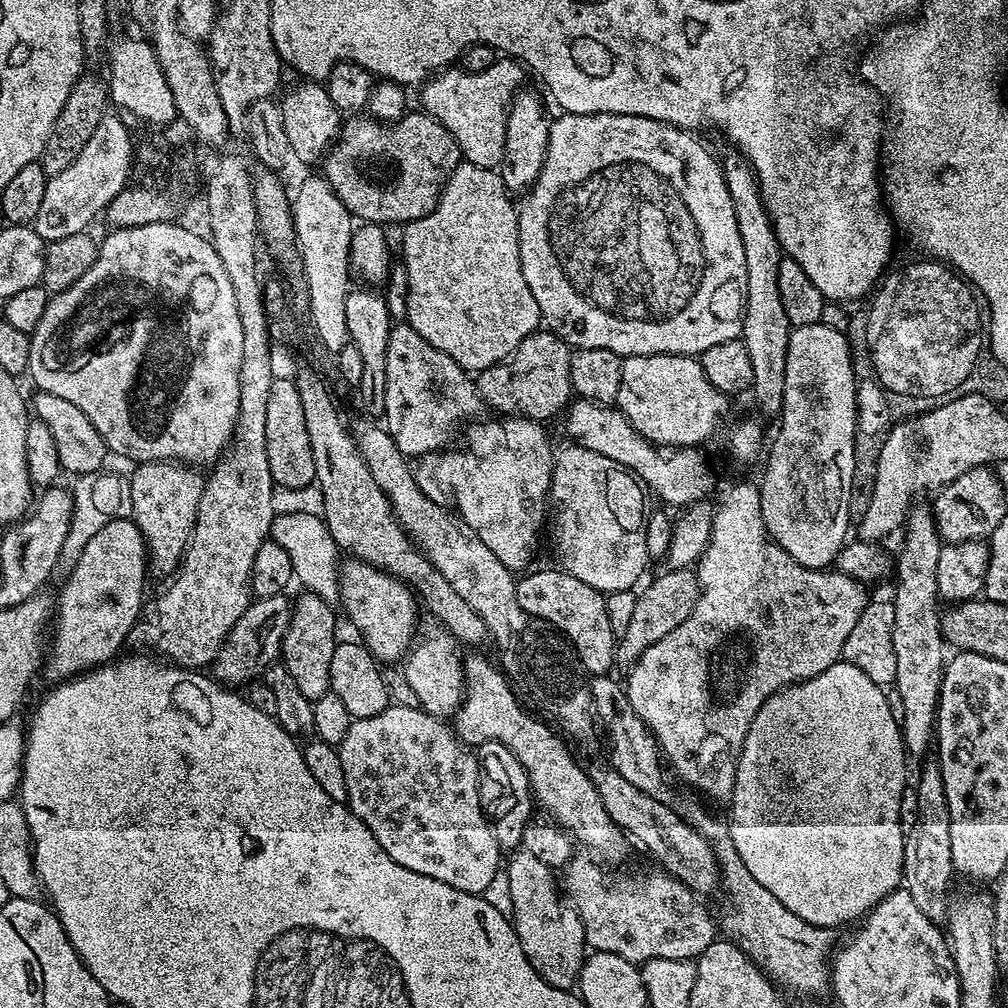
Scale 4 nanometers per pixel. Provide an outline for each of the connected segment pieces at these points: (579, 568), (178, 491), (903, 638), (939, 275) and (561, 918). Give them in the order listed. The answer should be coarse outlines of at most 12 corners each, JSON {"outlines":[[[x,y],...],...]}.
{"outlines":[[[579,446],[555,453],[555,563],[607,594],[633,590],[645,485]],[[149,460],[130,476],[148,567],[179,569],[205,477]],[[936,517],[904,522],[894,606],[894,687],[904,750],[934,744],[946,641]],[[936,264],[879,281],[880,388],[946,395],[982,354],[982,313]],[[511,853],[511,919],[544,981],[577,983],[588,948],[555,871]]]}

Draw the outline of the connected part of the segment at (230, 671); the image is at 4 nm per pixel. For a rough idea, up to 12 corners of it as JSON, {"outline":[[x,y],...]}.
{"outline":[[249,603],[214,661],[228,686],[263,677],[282,652],[292,604]]}

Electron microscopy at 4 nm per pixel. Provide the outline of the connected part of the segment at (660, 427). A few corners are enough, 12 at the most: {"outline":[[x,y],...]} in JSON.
{"outline":[[625,356],[615,407],[651,444],[694,448],[729,397],[697,357]]}

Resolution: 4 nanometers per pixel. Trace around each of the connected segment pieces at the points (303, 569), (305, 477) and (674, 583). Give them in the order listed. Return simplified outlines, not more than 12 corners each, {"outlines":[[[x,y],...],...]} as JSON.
{"outlines":[[[281,511],[271,539],[292,574],[340,599],[338,549],[323,515]],[[273,379],[266,462],[280,488],[312,488],[314,450],[295,379]],[[669,569],[637,595],[615,663],[630,668],[692,616],[693,569]]]}

